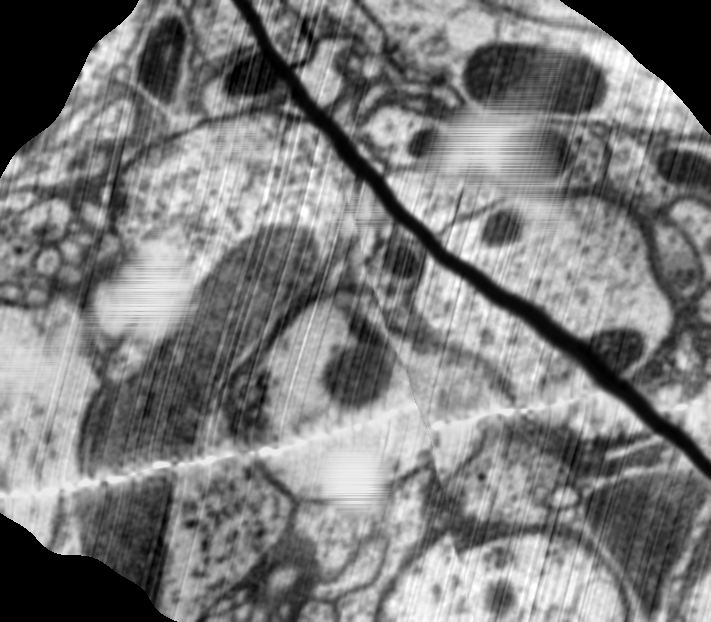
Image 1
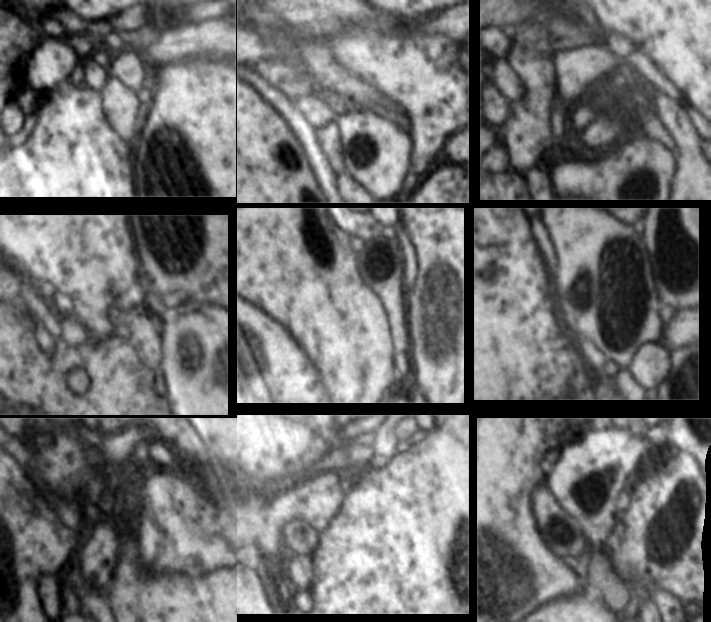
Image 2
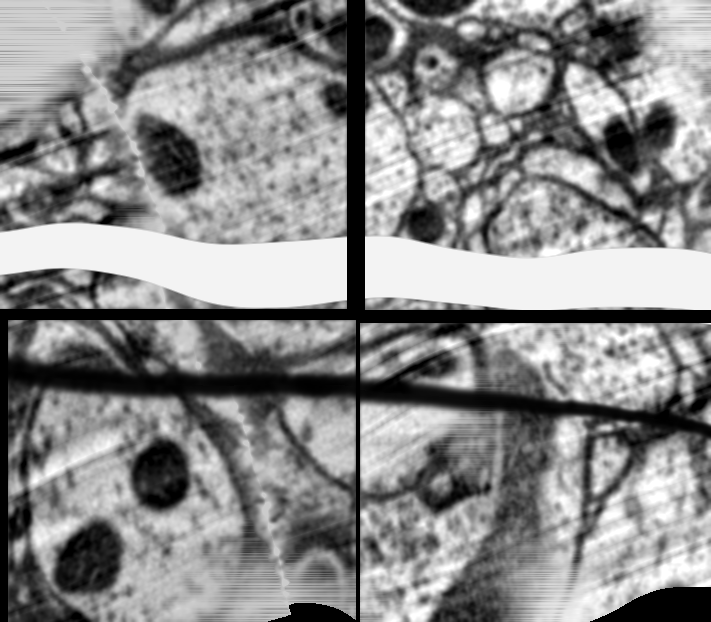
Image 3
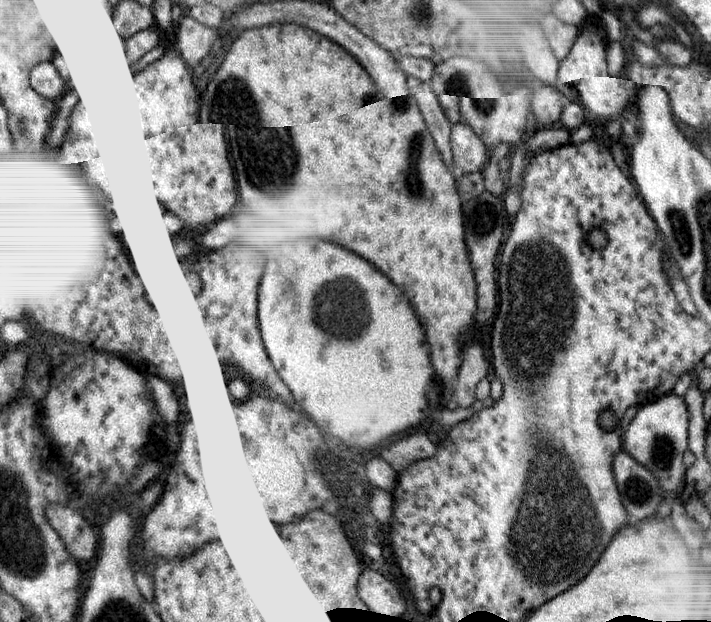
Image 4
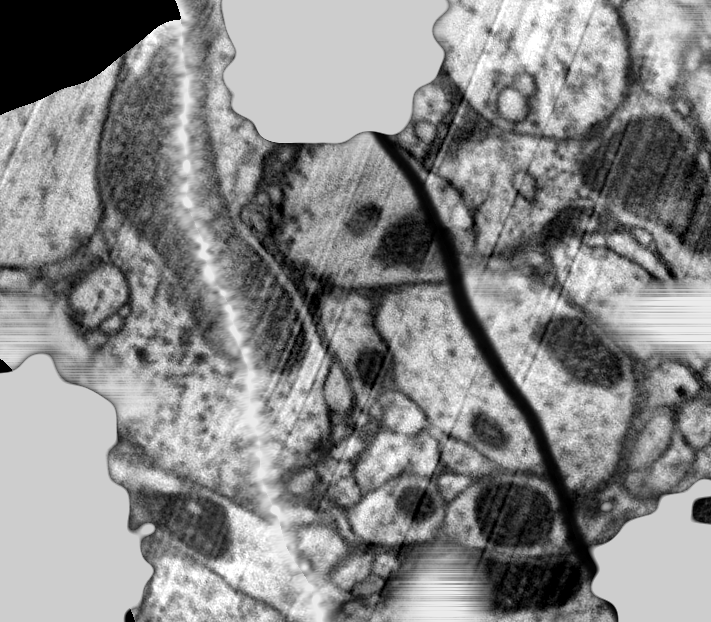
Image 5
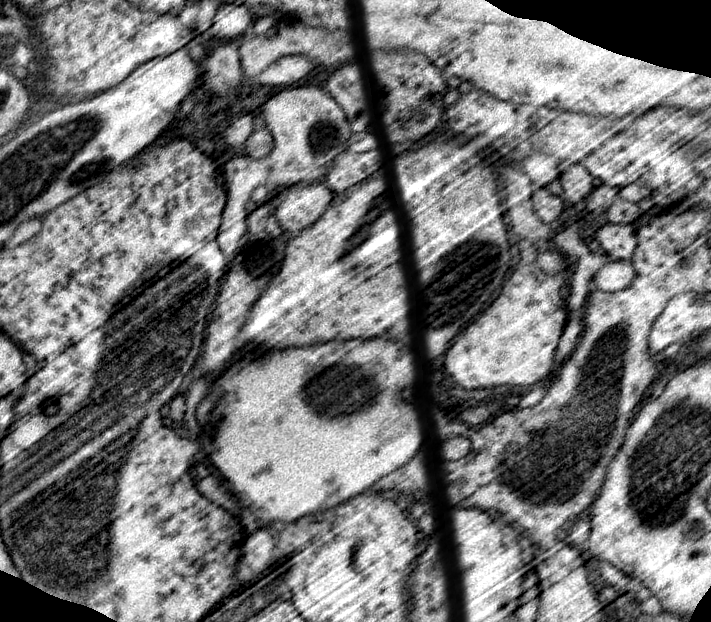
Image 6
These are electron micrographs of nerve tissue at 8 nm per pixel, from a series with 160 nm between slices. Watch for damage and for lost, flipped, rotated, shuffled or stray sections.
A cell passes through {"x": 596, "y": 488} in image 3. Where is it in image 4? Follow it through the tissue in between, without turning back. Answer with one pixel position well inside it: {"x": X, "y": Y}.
{"x": 658, "y": 436}

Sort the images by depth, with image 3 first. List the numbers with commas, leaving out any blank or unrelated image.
3, 1, 5, 6, 4, 2

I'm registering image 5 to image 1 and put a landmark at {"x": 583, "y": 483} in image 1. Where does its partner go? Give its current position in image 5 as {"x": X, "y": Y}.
{"x": 574, "y": 193}

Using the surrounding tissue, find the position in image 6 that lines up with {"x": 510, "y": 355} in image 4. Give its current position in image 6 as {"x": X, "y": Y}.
{"x": 167, "y": 360}

